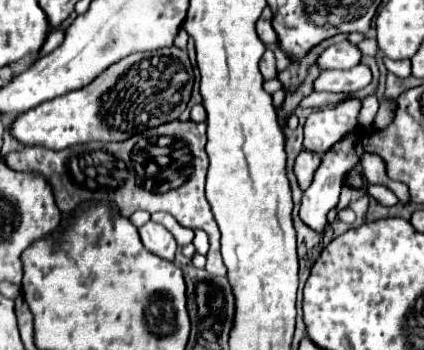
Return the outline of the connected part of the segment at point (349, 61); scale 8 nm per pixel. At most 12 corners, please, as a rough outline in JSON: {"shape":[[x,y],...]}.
{"shape":[[351,42],[329,46],[317,60],[327,68],[353,68],[361,50]]}

